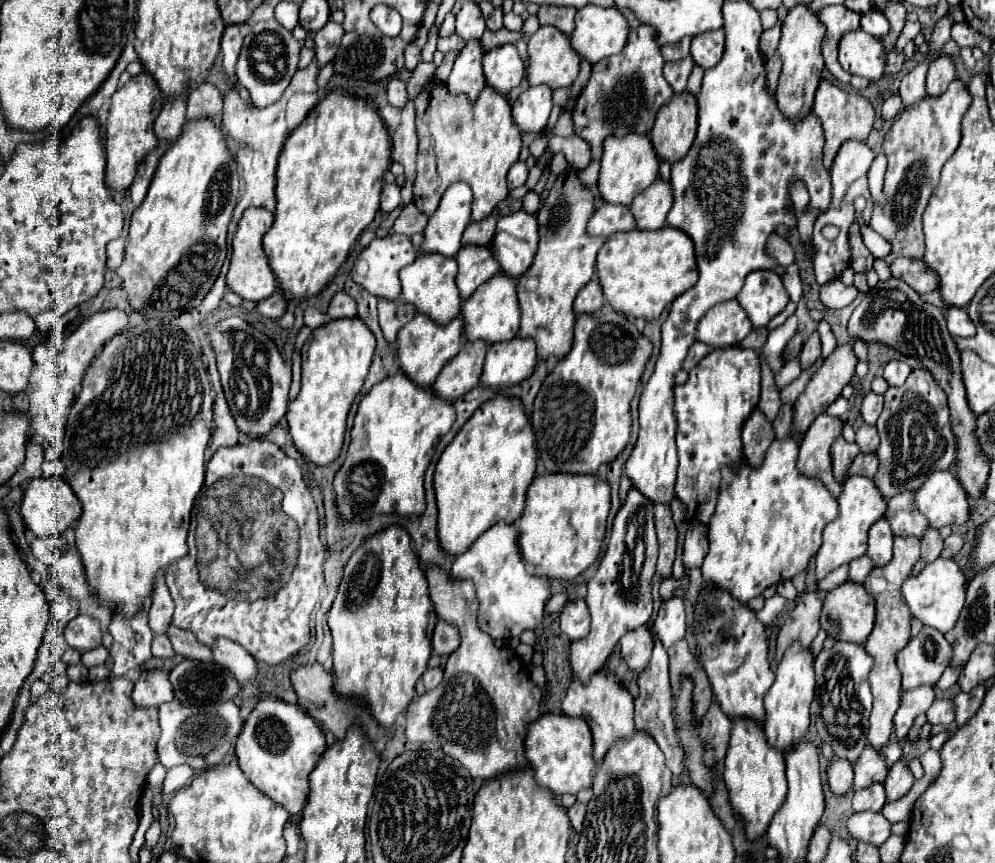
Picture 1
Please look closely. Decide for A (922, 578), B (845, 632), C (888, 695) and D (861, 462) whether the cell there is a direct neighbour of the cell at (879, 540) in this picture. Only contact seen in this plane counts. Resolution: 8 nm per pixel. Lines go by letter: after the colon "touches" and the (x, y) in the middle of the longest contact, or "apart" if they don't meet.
A: apart
B: apart
C: touches (891, 558)
D: apart

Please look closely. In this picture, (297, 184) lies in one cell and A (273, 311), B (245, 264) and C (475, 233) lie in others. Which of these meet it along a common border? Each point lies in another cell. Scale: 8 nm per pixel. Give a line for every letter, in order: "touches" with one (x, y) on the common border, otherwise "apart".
A: touches (283, 294)
B: touches (265, 252)
C: apart

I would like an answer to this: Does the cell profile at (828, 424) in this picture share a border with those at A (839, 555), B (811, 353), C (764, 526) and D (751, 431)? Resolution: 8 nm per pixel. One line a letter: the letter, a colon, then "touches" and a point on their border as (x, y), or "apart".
A: touches (841, 491)
B: apart
C: touches (811, 476)
D: apart

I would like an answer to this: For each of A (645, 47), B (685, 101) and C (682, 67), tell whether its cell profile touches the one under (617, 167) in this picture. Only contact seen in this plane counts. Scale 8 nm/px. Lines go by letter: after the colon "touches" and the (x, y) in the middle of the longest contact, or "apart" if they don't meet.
A: touches (619, 136)
B: touches (653, 148)
C: apart

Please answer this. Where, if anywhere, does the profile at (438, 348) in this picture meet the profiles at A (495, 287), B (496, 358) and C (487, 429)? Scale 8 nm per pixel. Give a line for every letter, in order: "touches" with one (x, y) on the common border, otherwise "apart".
A: touches (462, 327)
B: apart
C: apart

